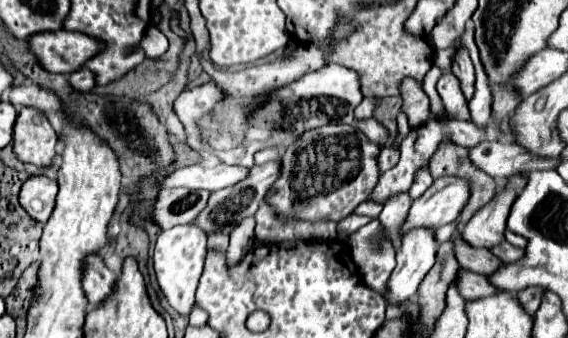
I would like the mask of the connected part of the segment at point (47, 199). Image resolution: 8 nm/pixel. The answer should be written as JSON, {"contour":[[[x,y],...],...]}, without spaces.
{"contour":[[[31,175],[19,191],[21,207],[37,221],[45,223],[55,207],[57,181],[51,181],[45,175]]]}

